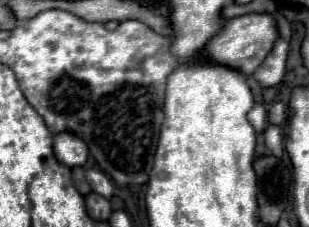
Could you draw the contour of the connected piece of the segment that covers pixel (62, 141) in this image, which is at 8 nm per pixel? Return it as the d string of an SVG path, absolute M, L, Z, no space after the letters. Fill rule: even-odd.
M64 131L64 133L54 135L54 155L60 163L64 163L68 167L76 167L76 165L86 163L88 147L84 145L84 141L80 137L76 137L70 131Z

